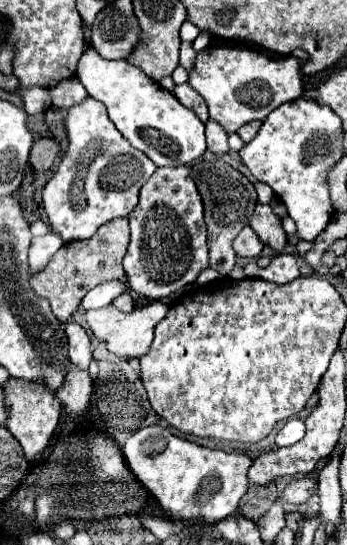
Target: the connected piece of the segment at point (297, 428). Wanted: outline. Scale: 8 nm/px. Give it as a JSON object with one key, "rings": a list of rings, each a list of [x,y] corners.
{"rings":[[[293,417],[293,419],[289,419],[289,421],[281,427],[281,431],[277,433],[275,445],[277,445],[277,447],[289,447],[289,445],[301,441],[303,435],[305,435],[305,423],[303,423],[301,419]]]}

